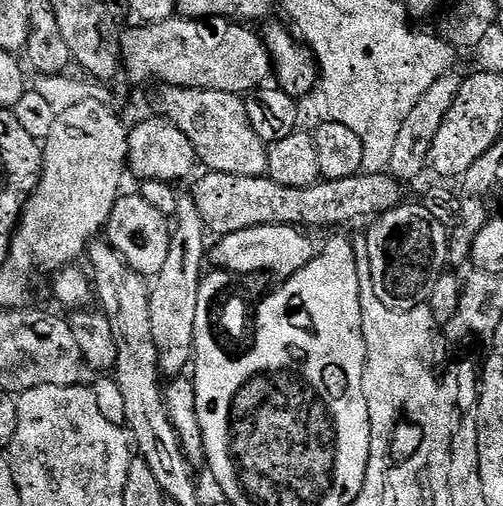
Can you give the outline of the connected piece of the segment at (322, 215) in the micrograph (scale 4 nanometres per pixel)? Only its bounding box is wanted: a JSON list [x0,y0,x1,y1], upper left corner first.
[192,171,404,238]

